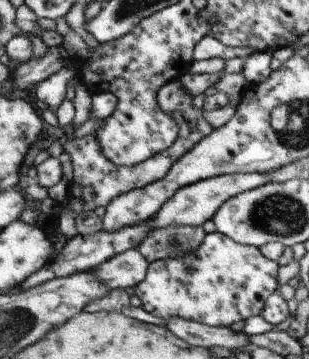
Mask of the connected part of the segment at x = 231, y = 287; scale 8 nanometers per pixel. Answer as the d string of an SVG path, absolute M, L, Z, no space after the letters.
M215 231L207 233L203 244L191 251L191 254L149 262L147 278L139 286L134 286L134 289L135 295L143 302L144 309L165 320L177 316L211 326L233 326L235 322L244 322L262 314L269 297L280 288L277 274L279 264L266 257L260 247L241 244L230 236Z

